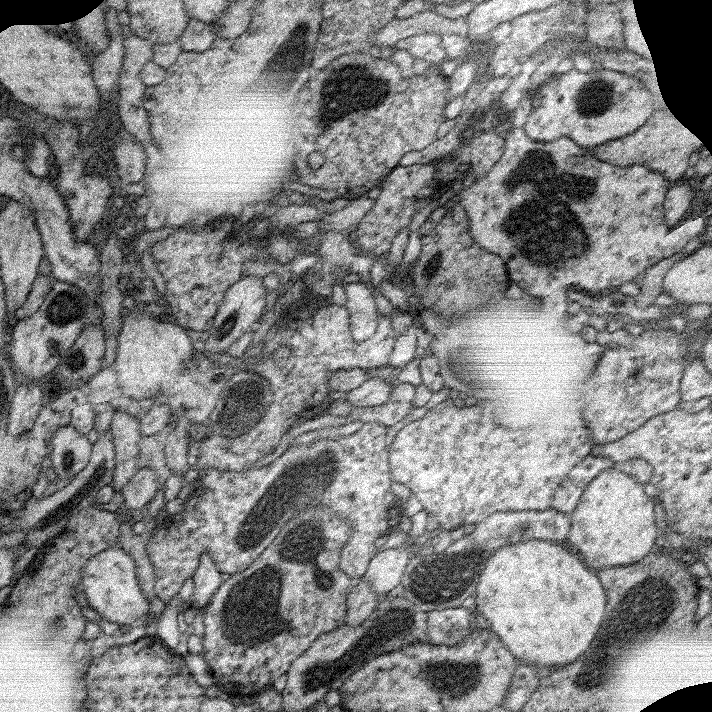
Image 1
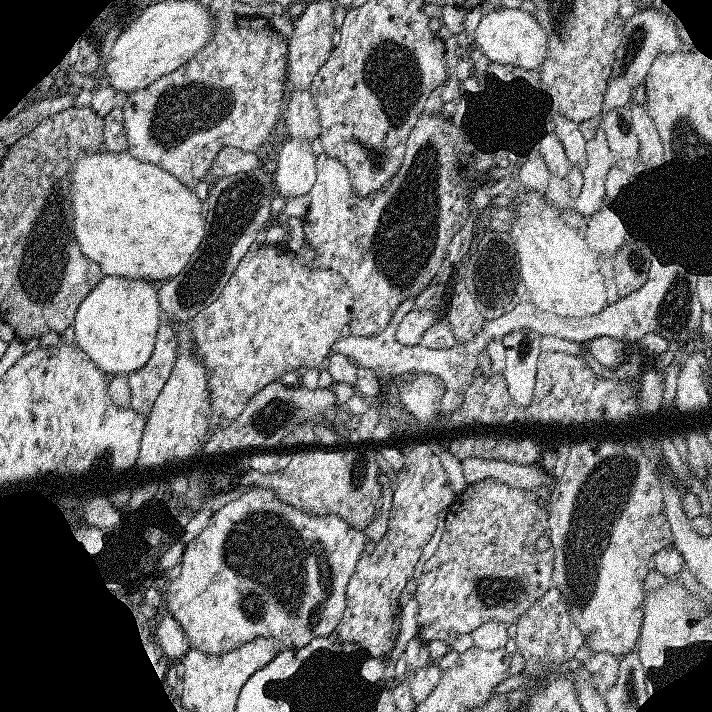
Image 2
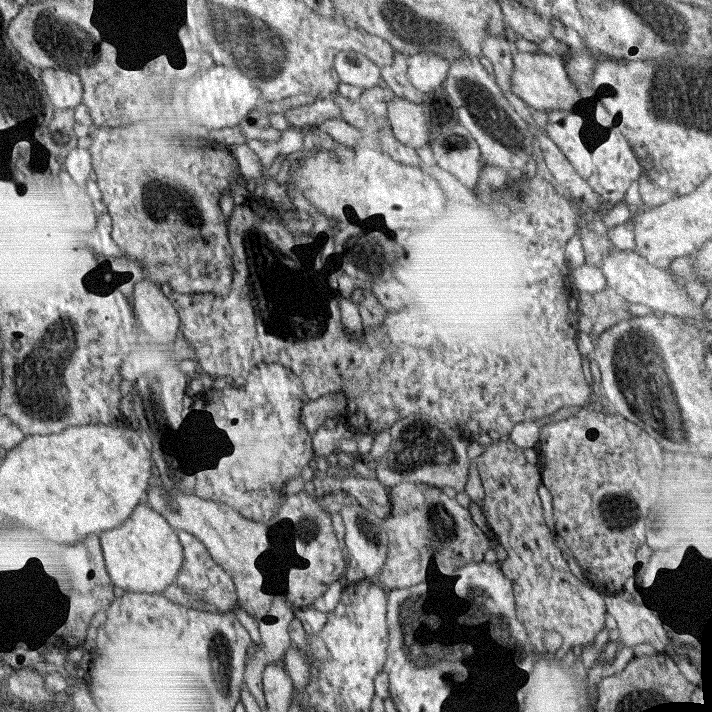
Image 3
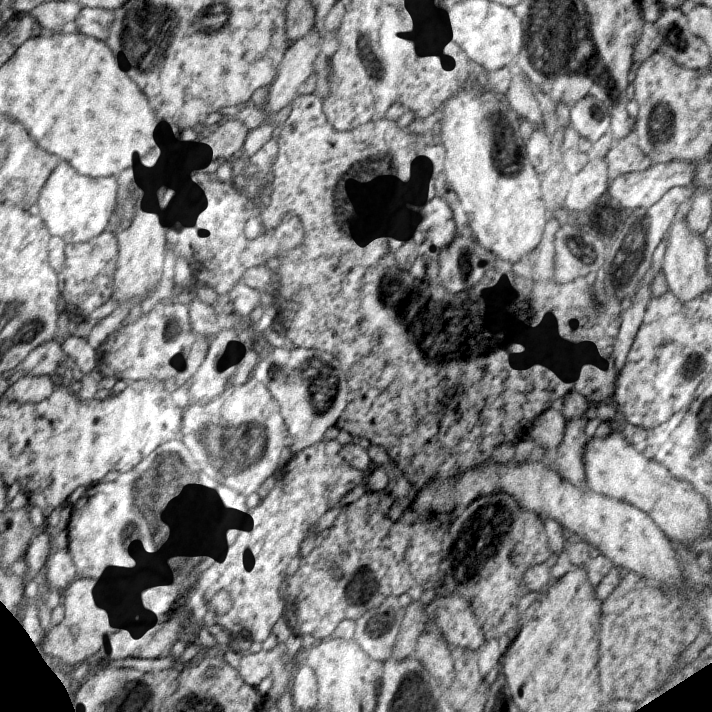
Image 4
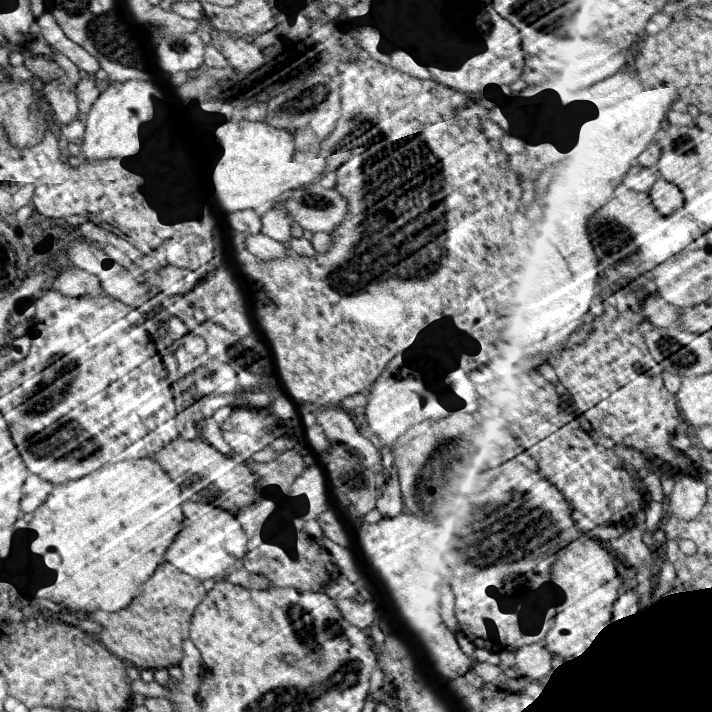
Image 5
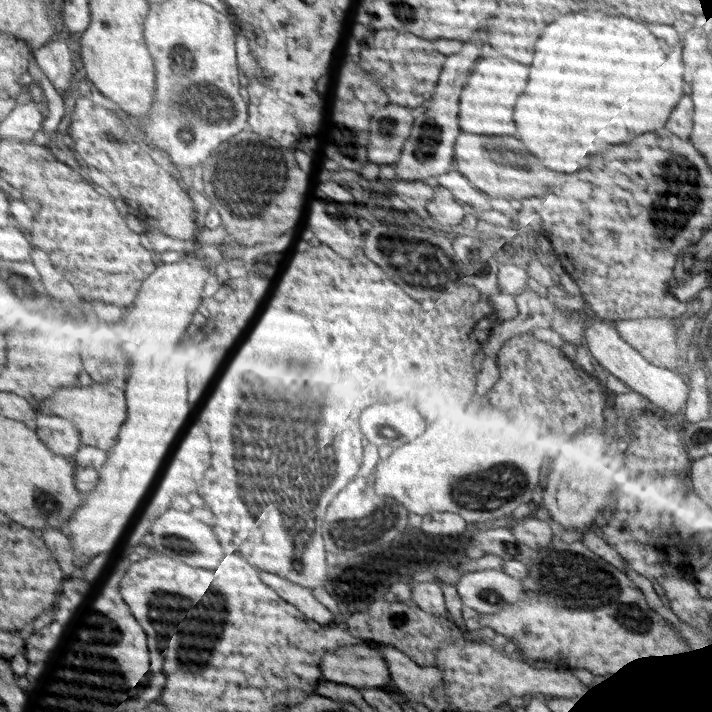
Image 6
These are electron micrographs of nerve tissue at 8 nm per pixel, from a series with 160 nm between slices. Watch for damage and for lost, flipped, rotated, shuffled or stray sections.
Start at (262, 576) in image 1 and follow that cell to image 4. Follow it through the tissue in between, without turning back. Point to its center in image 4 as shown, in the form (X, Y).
(395, 45)

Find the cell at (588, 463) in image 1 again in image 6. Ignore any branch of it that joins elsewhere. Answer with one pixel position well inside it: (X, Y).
(405, 67)

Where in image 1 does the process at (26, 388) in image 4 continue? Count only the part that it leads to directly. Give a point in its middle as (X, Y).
(697, 383)

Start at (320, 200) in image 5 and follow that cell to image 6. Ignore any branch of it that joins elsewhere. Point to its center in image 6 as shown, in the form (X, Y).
(395, 424)

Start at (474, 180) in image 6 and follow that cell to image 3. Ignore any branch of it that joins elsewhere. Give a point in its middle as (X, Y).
(241, 546)

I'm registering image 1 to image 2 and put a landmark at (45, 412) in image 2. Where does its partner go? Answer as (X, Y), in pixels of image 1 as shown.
(706, 505)

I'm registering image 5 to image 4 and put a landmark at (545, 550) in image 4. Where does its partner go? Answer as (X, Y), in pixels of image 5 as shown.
(660, 180)

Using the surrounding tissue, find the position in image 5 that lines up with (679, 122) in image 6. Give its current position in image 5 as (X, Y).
(20, 492)

